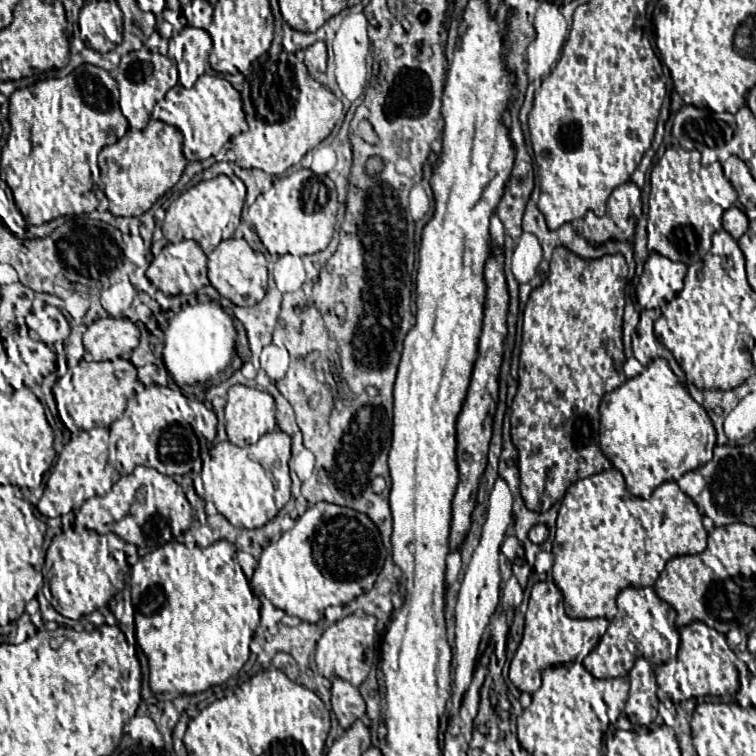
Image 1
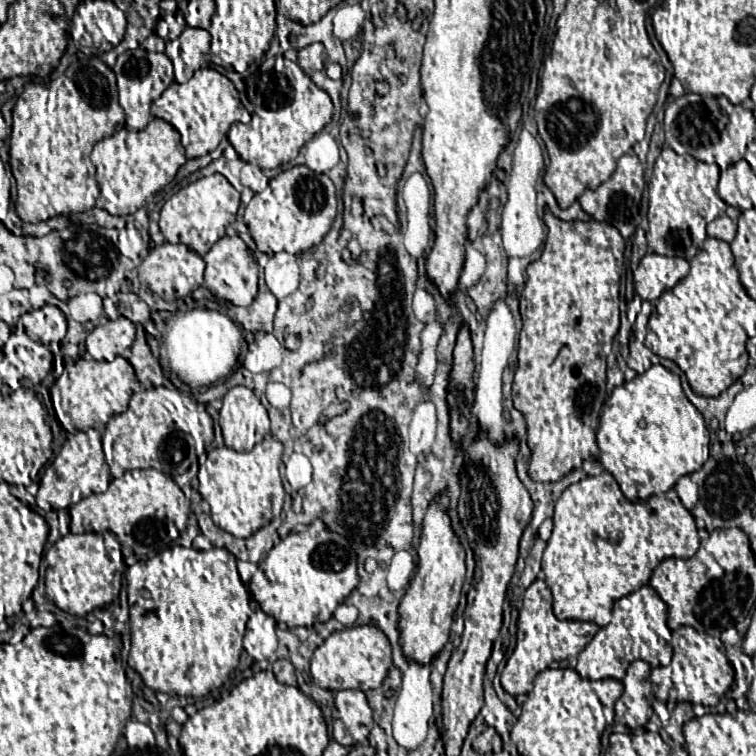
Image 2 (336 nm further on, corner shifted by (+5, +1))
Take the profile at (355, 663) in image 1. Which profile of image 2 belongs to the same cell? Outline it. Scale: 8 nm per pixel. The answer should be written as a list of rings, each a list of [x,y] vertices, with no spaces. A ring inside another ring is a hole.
[[[353,625],[341,631],[333,631],[323,645],[319,645],[311,659],[311,675],[319,687],[329,691],[339,689],[377,689],[391,667],[391,645],[381,629],[375,625]]]

